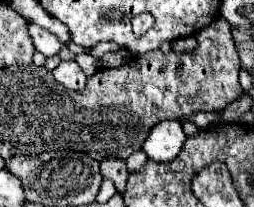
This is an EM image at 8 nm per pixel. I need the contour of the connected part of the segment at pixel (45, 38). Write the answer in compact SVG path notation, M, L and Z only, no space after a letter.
M29 24L29 32L31 32L31 38L33 38L33 44L35 44L35 50L39 50L43 56L55 56L59 54L59 48L61 48L61 42L57 36L53 36L49 30L41 28L41 26L35 26L35 24Z

